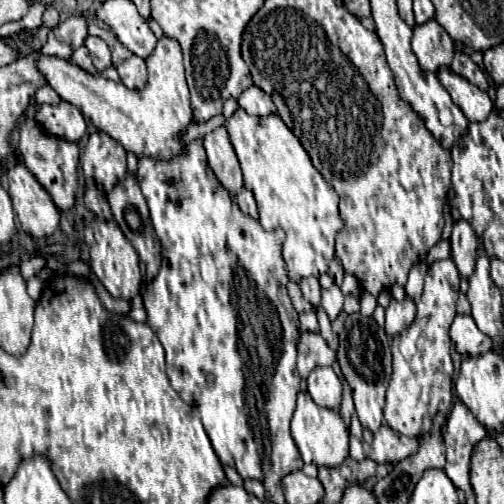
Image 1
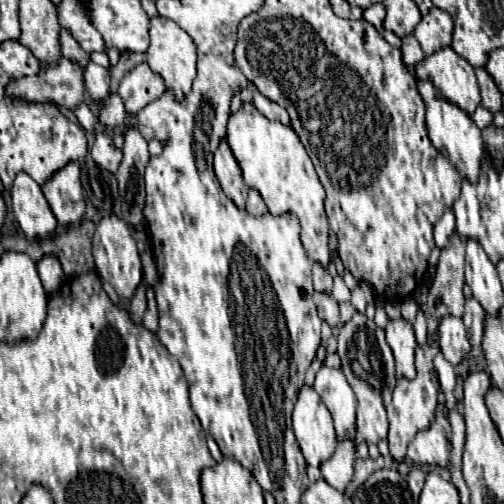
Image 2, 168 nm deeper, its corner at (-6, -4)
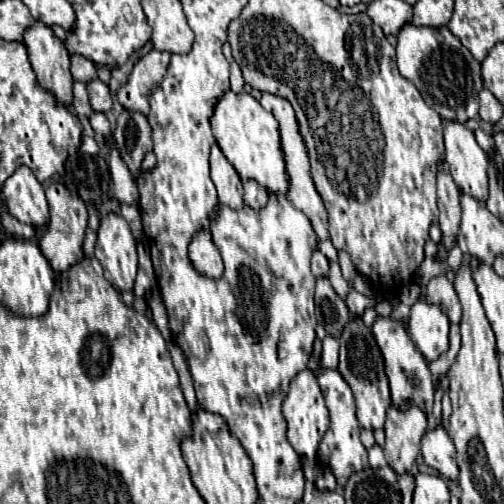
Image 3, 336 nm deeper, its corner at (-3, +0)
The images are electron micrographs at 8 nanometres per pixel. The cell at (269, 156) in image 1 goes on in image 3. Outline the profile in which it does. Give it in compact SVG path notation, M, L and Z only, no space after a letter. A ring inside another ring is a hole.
M225 91L219 97L219 103L215 103L215 111L211 115L211 131L223 155L237 169L243 181L255 179L269 193L287 193L287 171L283 163L277 121L269 111L261 107L261 103L253 95L243 91Z

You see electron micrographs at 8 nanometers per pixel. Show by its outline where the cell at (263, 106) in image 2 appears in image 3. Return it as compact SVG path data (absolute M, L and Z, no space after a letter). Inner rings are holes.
M263 93L261 105L267 107L275 115L275 119L279 123L281 151L283 151L283 159L285 159L285 167L287 167L287 175L289 175L287 199L291 201L293 207L301 209L311 219L313 231L317 233L317 237L321 241L325 241L325 239L329 239L329 231L327 231L327 209L325 209L325 203L323 203L323 199L319 197L319 193L315 189L313 179L311 179L311 165L309 165L309 159L307 159L307 151L303 147L303 137L301 137L301 131L299 131L299 123L297 123L295 111L293 111L293 107L291 107L291 103L287 99L277 97L277 95L271 95L271 93Z

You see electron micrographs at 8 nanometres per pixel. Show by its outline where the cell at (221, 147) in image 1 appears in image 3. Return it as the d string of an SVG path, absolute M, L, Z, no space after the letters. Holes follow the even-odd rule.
M219 145L211 147L211 179L217 187L219 205L227 205L231 209L243 207L243 187L241 179L227 161L227 157L219 151Z

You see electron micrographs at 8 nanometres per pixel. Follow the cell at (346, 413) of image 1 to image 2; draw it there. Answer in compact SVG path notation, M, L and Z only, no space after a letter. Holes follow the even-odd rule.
M346 437L338 441L336 453L322 463L322 477L338 491L344 491L346 485L352 479L354 473L354 461L356 461L356 441Z

